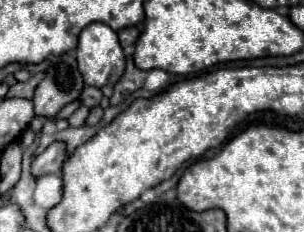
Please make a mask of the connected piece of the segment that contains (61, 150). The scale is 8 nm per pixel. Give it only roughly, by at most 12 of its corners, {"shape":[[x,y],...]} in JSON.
{"shape":[[53,141],[33,161],[33,175],[59,173],[67,143]]}

